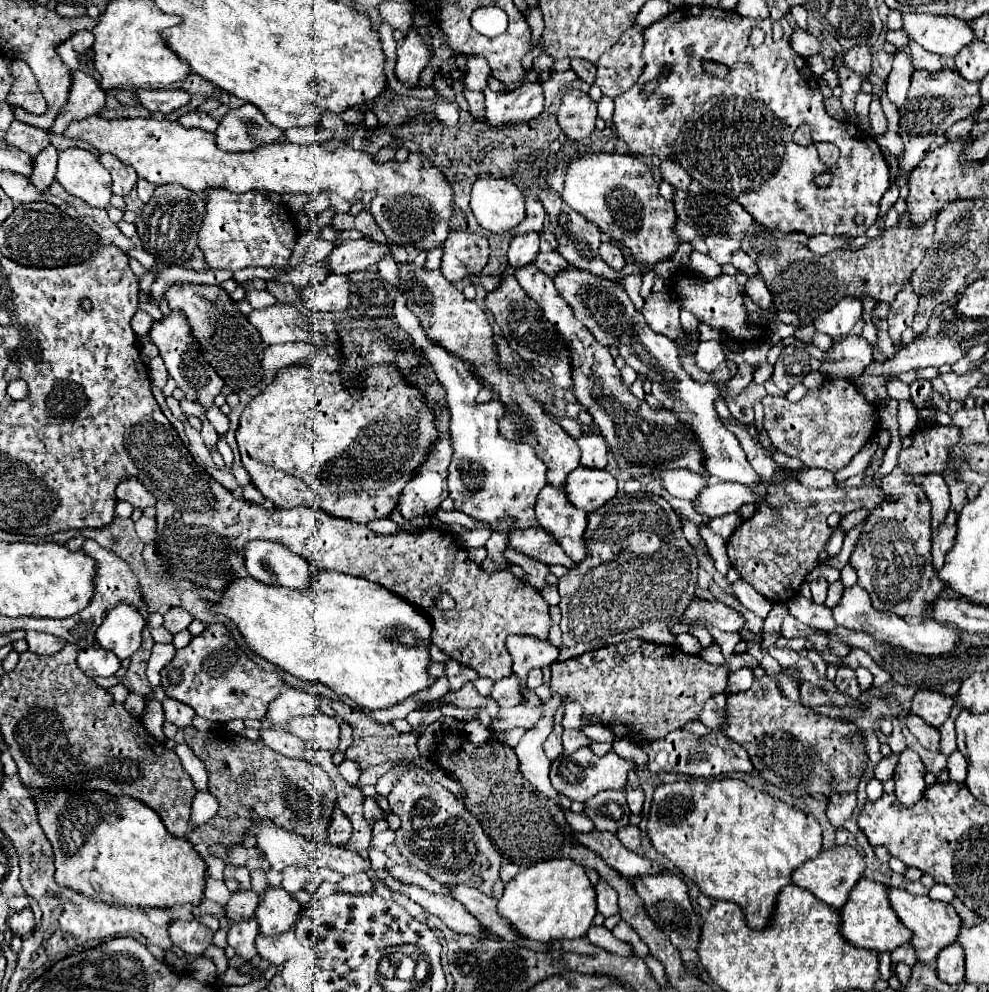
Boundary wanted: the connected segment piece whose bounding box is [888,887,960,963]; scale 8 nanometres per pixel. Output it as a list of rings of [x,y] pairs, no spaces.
[[[888,887],[888,901],[890,901],[894,913],[898,915],[898,919],[912,931],[910,945],[914,947],[916,959],[920,963],[936,963],[936,955],[940,953],[940,949],[948,947],[950,943],[956,941],[956,935],[960,931],[960,917],[950,903],[932,901],[930,897],[918,897],[900,887],[898,889]]]

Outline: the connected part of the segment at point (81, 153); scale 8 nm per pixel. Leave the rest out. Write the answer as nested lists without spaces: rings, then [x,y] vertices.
[[[66,149],[58,155],[56,181],[94,209],[106,209],[112,197],[112,179],[96,155],[84,149]]]

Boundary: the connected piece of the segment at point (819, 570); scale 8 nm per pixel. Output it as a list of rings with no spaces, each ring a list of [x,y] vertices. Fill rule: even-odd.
[[[816,567],[806,576],[806,581],[811,582],[819,577],[828,579],[828,581],[838,581],[840,579],[840,571],[834,569],[834,567]]]

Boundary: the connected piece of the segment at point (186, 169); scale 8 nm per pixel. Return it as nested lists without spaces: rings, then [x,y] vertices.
[[[90,115],[86,119],[70,123],[64,133],[68,139],[84,139],[100,153],[112,153],[124,165],[136,169],[138,177],[154,185],[164,183],[180,183],[190,191],[204,193],[208,189],[228,189],[234,193],[246,191],[274,191],[274,193],[336,193],[344,199],[356,199],[356,193],[374,189],[376,197],[370,203],[370,213],[374,215],[378,227],[384,231],[390,243],[400,243],[402,247],[420,247],[420,251],[430,251],[444,243],[450,233],[448,219],[452,215],[452,187],[444,179],[442,171],[430,165],[420,153],[410,153],[408,161],[396,163],[376,163],[372,155],[354,151],[350,145],[342,145],[338,151],[328,153],[320,143],[312,145],[294,145],[294,143],[270,143],[270,147],[260,147],[260,151],[252,153],[228,153],[220,151],[214,145],[214,135],[202,129],[184,129],[178,121],[156,121],[156,119],[106,119],[100,115]]]

